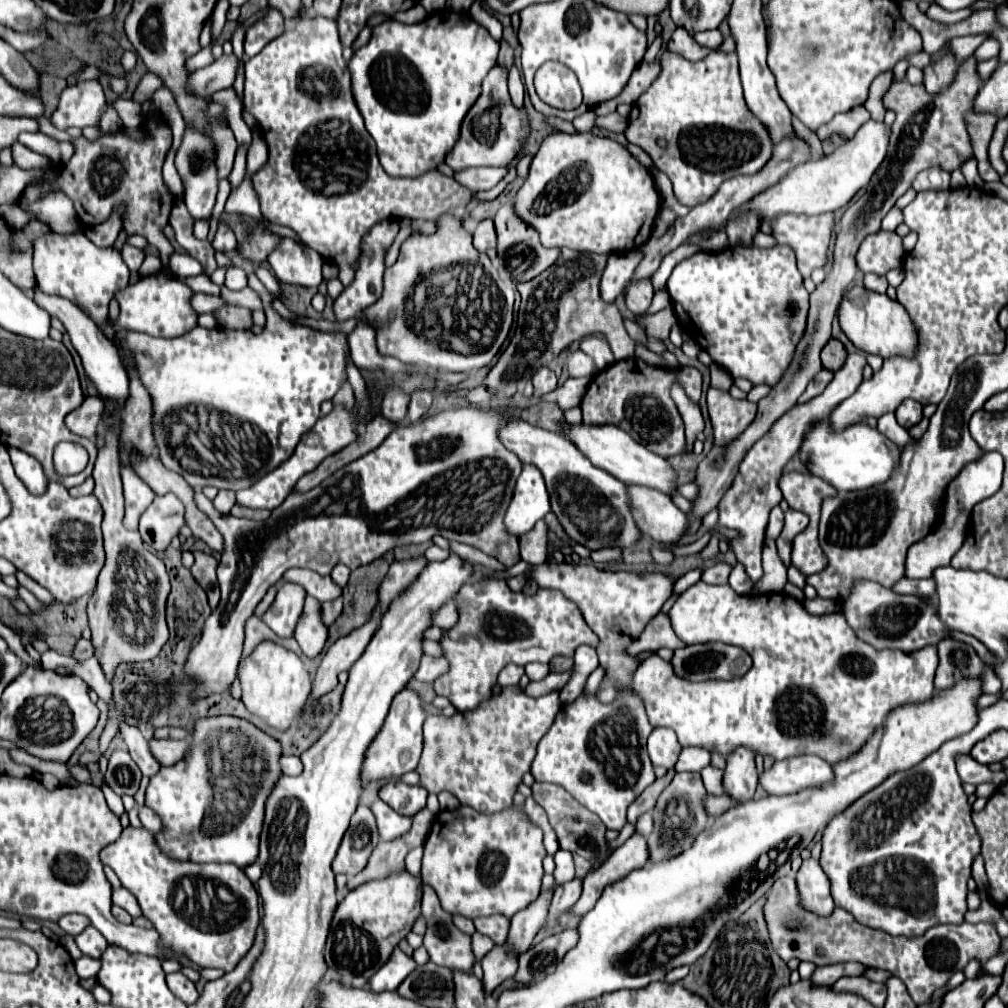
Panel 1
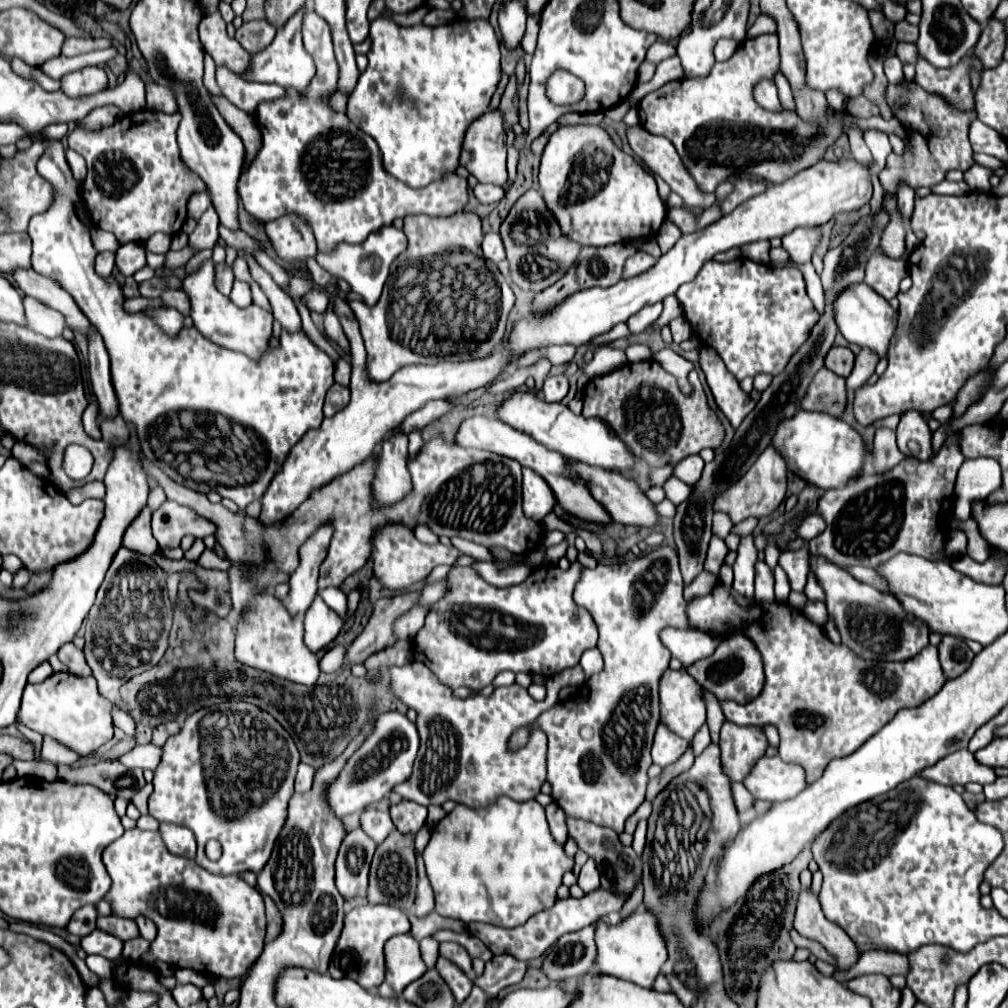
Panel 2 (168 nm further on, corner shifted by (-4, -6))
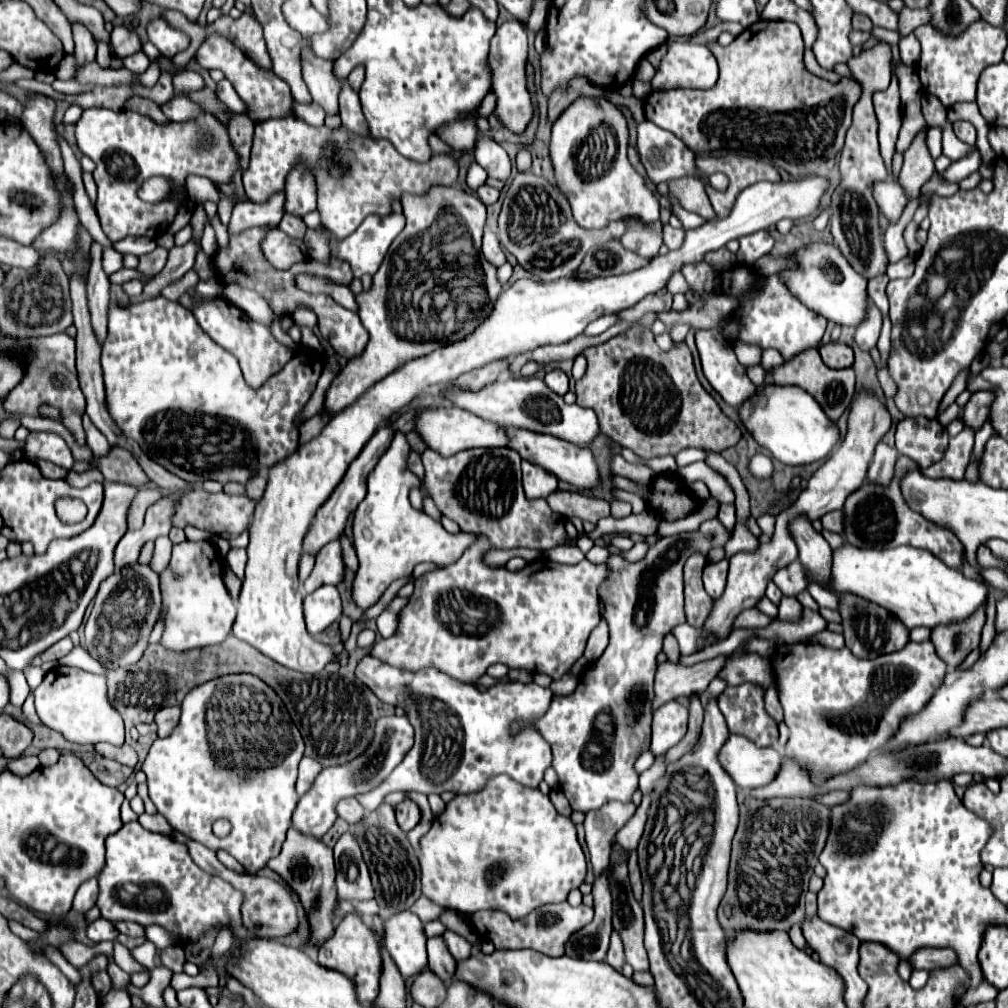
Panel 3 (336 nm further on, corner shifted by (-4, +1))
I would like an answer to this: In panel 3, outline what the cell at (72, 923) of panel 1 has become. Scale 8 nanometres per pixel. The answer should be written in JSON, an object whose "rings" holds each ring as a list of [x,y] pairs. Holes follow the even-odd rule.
{"rings":[[[91,879],[87,883],[83,883],[77,893],[75,893],[75,899],[73,899],[73,911],[85,915],[97,901],[97,879]]]}

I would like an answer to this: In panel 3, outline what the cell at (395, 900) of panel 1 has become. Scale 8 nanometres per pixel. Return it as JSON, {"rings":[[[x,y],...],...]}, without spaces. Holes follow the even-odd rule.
{"rings":[[[349,913],[337,923],[335,935],[327,939],[319,949],[319,963],[323,967],[337,969],[355,979],[359,1001],[375,1001],[379,995],[379,977],[381,977],[381,967],[383,967],[381,941],[385,935],[383,925],[385,925],[385,919],[381,915],[375,915],[373,923],[369,925],[361,915]]]}

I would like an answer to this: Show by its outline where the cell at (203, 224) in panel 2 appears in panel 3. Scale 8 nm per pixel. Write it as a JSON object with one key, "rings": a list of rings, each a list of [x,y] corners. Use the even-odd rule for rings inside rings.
{"rings":[[[193,239],[189,243],[185,243],[183,247],[173,247],[169,251],[169,261],[167,261],[165,269],[153,281],[149,281],[145,285],[143,293],[149,295],[149,297],[155,297],[155,295],[161,293],[161,289],[167,283],[181,279],[195,265],[195,255],[197,255],[199,249],[201,249],[199,247],[199,241],[193,241]]]}

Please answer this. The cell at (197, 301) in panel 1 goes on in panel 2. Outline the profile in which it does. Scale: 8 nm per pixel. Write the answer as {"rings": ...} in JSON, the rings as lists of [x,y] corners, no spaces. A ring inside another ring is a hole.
{"rings":[[[165,288],[165,290],[161,292],[161,300],[163,300],[167,306],[177,308],[183,316],[189,316],[189,300],[187,300],[187,296],[185,296],[181,290]]]}

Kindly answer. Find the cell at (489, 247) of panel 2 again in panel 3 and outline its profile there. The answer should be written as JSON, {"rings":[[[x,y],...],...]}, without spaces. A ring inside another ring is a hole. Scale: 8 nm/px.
{"rings":[[[485,231],[483,233],[483,255],[497,267],[501,267],[505,263],[505,253],[499,245],[499,239],[493,231]]]}

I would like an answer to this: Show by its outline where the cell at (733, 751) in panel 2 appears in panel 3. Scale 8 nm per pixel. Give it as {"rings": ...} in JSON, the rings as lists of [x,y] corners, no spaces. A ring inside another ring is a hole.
{"rings":[[[755,685],[727,687],[719,697],[717,705],[727,721],[729,733],[747,737],[753,743],[777,743],[777,723],[765,713],[763,691]]]}

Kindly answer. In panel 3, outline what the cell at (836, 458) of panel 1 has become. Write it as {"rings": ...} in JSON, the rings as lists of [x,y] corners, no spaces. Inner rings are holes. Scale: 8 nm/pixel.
{"rings":[[[769,385],[763,393],[749,397],[739,407],[739,415],[755,441],[785,465],[811,465],[823,461],[841,441],[837,423],[823,413],[821,405],[807,391],[793,385]]]}

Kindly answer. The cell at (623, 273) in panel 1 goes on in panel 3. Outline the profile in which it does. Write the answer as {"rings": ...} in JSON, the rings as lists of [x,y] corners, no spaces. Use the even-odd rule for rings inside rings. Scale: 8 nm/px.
{"rings":[[[627,219],[627,233],[621,237],[625,249],[639,257],[653,259],[661,247],[661,223],[643,223],[639,219]]]}

